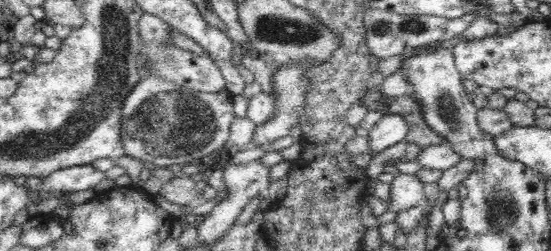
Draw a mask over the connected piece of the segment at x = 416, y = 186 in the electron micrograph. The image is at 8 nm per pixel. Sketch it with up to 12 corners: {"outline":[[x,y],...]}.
{"outline":[[395,175],[386,210],[398,214],[421,206],[417,175]]}

